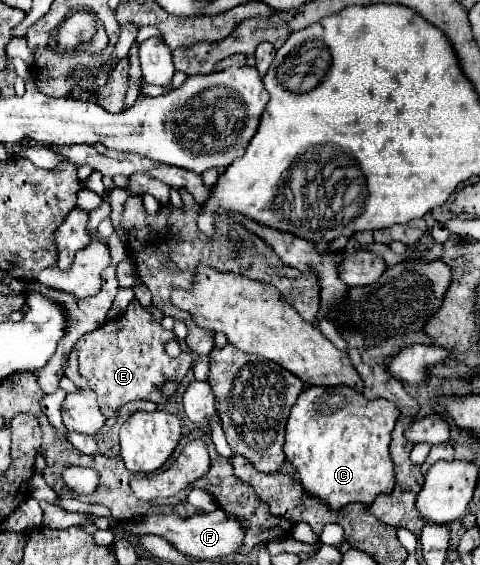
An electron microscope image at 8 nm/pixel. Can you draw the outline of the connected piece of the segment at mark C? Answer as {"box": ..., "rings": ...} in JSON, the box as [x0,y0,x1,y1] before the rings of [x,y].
{"box":[283,386,397,510],"rings":[[[309,386],[291,408],[283,452],[297,470],[303,488],[325,500],[329,508],[339,510],[351,502],[371,504],[377,494],[391,492],[395,486],[389,442],[397,416],[395,404],[387,400],[369,402],[353,388]]]}

